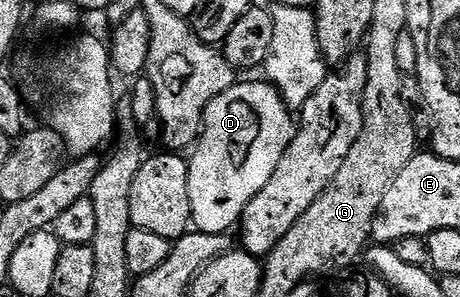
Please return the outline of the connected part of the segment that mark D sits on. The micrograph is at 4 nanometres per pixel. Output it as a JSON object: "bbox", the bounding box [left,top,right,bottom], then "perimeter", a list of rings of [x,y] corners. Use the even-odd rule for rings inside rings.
{"bbox":[188,80,294,236],"perimeter":[[[260,80],[236,83],[230,90],[218,94],[218,98],[214,98],[204,112],[204,127],[188,160],[190,206],[195,231],[219,236],[235,229],[244,214],[244,208],[260,193],[262,186],[266,186],[278,162],[282,162],[282,154],[286,154],[290,146],[294,135],[293,113],[284,103],[280,91],[271,82]]]}

